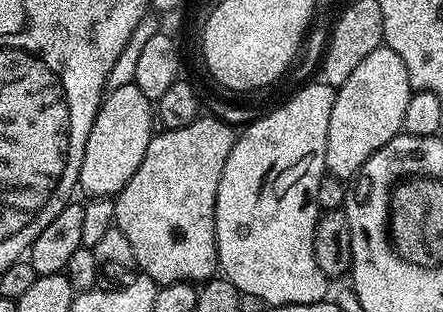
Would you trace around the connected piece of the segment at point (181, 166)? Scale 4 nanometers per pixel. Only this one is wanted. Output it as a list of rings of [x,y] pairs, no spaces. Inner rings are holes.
[[[202,115],[188,123],[188,127],[167,129],[162,134],[156,134],[150,138],[148,151],[144,151],[144,159],[140,167],[136,167],[136,175],[132,175],[121,193],[117,194],[114,201],[116,228],[128,235],[128,243],[132,243],[132,251],[136,251],[139,270],[158,285],[181,281],[205,283],[219,272],[214,208],[220,175],[235,140],[235,126],[227,125],[213,115]]]

